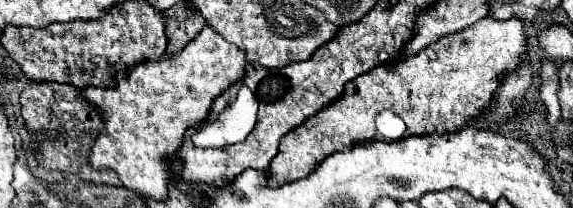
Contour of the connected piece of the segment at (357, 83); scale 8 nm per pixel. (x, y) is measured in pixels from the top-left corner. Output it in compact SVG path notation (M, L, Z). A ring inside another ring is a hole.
M486 16L476 24L422 48L418 54L398 60L394 66L392 62L386 66L380 64L376 70L352 80L336 102L292 128L282 138L280 150L272 160L272 184L304 178L326 156L344 152L358 140L374 140L378 136L376 116L382 110L390 110L406 122L404 136L460 132L472 118L486 112L506 72L522 62L526 46L520 18L496 20Z

